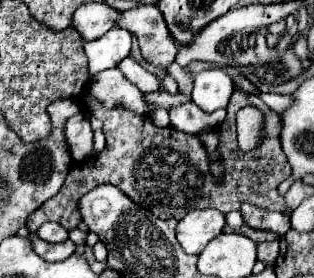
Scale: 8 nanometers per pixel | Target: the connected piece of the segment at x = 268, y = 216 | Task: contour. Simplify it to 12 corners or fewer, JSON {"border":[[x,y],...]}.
{"border":[[241,204],[245,224],[253,230],[283,236],[289,216]]}

